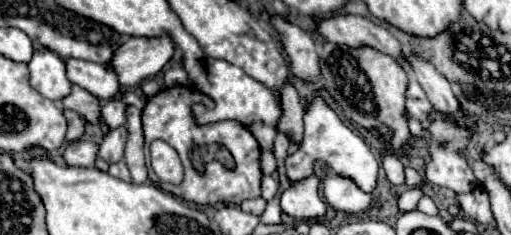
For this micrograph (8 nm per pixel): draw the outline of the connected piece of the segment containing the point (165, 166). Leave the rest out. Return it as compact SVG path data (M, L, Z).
M163 140L151 142L151 168L163 182L179 184L183 180L183 164L179 154Z

